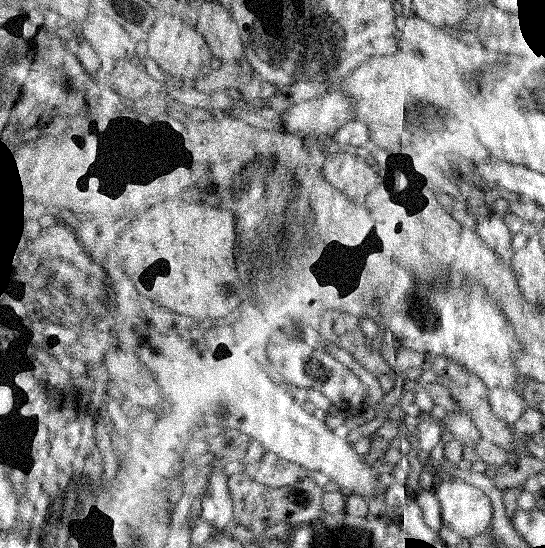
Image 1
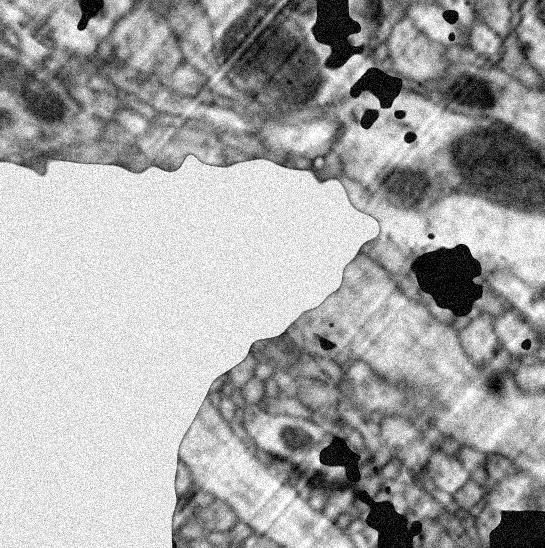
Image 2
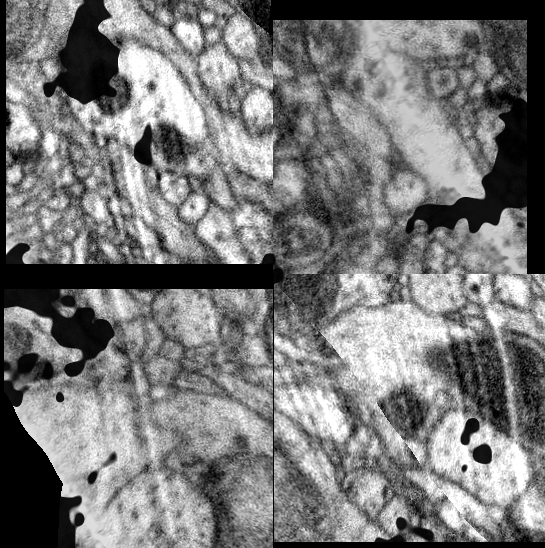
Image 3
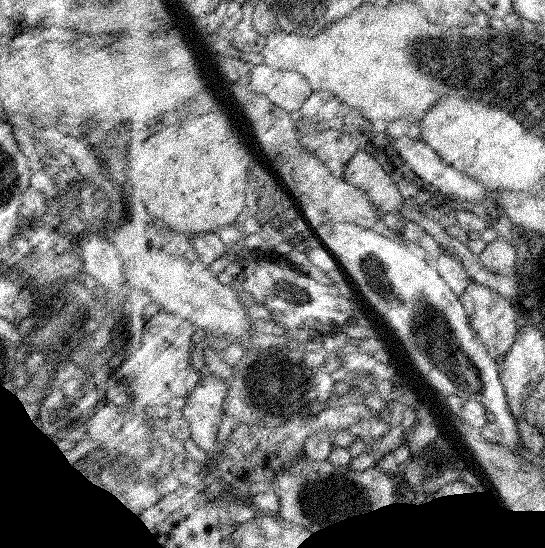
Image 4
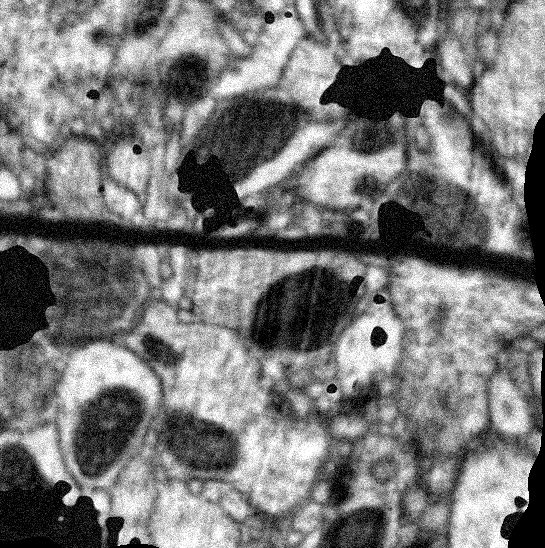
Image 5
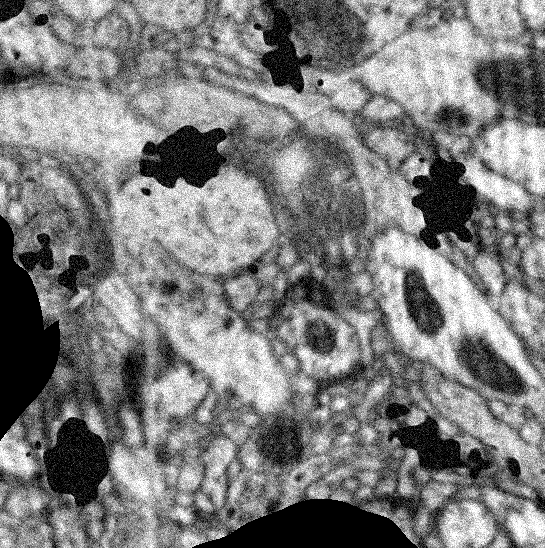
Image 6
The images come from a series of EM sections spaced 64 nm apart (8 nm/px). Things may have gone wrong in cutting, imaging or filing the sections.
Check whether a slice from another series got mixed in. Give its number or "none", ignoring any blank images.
5

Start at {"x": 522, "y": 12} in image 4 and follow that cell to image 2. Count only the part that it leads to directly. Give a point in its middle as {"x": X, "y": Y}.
{"x": 489, "y": 43}

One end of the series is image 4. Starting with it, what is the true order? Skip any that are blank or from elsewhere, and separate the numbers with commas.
4, 6, 3, 1, 2

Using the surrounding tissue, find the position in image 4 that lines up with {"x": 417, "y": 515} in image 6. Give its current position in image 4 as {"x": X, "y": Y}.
{"x": 413, "y": 492}

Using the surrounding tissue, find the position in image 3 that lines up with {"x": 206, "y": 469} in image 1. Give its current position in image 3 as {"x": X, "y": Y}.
{"x": 430, "y": 255}

